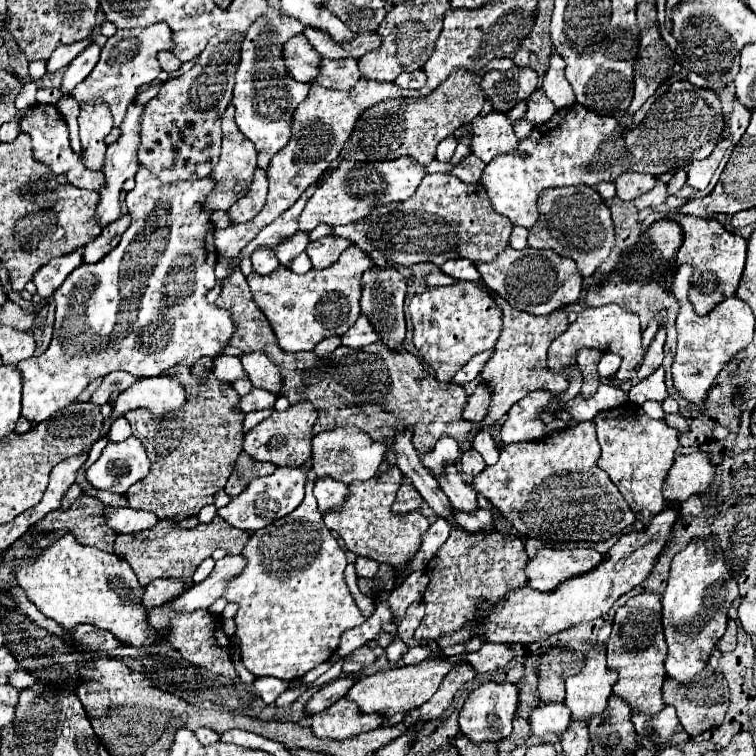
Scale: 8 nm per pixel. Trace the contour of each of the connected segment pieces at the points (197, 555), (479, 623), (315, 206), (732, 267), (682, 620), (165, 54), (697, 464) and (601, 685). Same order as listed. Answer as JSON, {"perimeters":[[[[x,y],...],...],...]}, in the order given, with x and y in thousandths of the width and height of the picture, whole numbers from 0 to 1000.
{"perimeters":[[[[288,681],[278,692],[265,692],[257,700],[241,700],[241,697],[233,697],[233,692],[225,687],[212,687],[204,700],[183,702],[175,708],[156,708],[153,731],[159,737],[167,737],[185,774],[193,776],[198,769],[209,763],[214,766],[238,763],[243,769],[251,769],[262,747],[270,739],[275,739],[283,726],[296,724],[302,731],[320,731],[328,713],[331,713],[331,705],[310,700],[307,694],[299,694],[299,689],[294,689],[294,684]]],[[[894,668],[873,676],[862,687],[862,692],[849,702],[833,702],[823,708],[810,721],[810,726],[799,734],[799,739],[786,753],[780,753],[780,758],[754,763],[754,769],[746,769],[743,774],[738,774],[725,784],[706,782],[704,776],[696,774],[669,784],[667,792],[659,795],[656,800],[646,795],[632,795],[630,821],[622,824],[627,840],[648,851],[669,851],[669,853],[706,851],[706,848],[725,845],[728,840],[741,837],[746,832],[802,813],[817,790],[823,790],[825,784],[831,784],[833,779],[844,776],[849,769],[857,766],[876,726],[884,718],[884,710],[894,689],[897,689]]],[[[526,208],[521,213],[497,213],[497,216],[471,216],[471,213],[450,213],[444,229],[437,229],[431,239],[418,250],[405,276],[397,284],[397,303],[413,306],[418,298],[431,295],[437,300],[460,298],[479,292],[492,276],[503,271],[513,271],[519,266],[537,266],[563,234],[563,221],[542,208]]],[[[892,276],[884,282],[881,279],[860,282],[852,292],[852,303],[860,300],[862,295],[868,295],[870,290],[889,290],[902,298],[905,321],[897,329],[894,345],[918,351],[915,380],[913,380],[910,393],[913,393],[923,417],[937,417],[950,401],[960,398],[963,393],[968,393],[974,388],[976,374],[979,374],[979,364],[984,356],[984,345],[987,345],[987,316],[974,308],[960,306],[947,290],[926,290],[926,287],[905,284]]],[[[947,713],[913,718],[907,726],[894,731],[886,750],[884,776],[876,787],[876,827],[884,851],[884,869],[878,880],[886,898],[910,903],[931,885],[947,848],[960,835],[963,806],[974,790],[976,771],[960,750],[955,724]]],[[[212,67],[209,70],[209,83],[212,83],[212,89],[214,89],[214,94],[220,94],[220,97],[228,97],[228,94],[235,94],[238,91],[238,81],[225,70],[225,67]]],[[[923,597],[913,602],[899,602],[878,636],[876,652],[884,665],[902,665],[913,655],[931,652],[944,634],[944,618],[939,607]]],[[[783,856],[772,869],[767,890],[749,898],[746,933],[757,940],[757,951],[778,954],[786,946],[796,946],[815,896],[802,880],[802,856]]]]}

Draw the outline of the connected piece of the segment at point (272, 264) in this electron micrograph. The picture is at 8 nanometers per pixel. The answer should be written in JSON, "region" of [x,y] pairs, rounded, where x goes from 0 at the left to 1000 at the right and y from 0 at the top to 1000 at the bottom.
{"region":[[[352,327],[339,329],[339,335],[331,343],[333,343],[336,358],[341,358],[344,364],[352,364],[352,361],[357,361],[357,358],[362,358],[368,353],[368,343],[365,343],[362,332],[357,332]]]}

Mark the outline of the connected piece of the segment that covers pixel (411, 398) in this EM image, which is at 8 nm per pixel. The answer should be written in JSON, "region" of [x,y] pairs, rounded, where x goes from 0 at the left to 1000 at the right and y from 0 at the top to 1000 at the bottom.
{"region":[[[310,356],[294,372],[294,385],[286,396],[286,403],[307,411],[315,440],[304,456],[320,462],[323,467],[349,464],[370,485],[373,522],[381,525],[384,536],[410,530],[421,541],[415,575],[431,567],[468,562],[519,594],[521,573],[540,567],[548,575],[548,591],[556,602],[569,597],[574,586],[587,575],[601,578],[608,589],[619,586],[622,560],[611,554],[611,545],[606,545],[606,554],[604,545],[599,545],[611,544],[616,536],[614,512],[603,507],[579,507],[574,496],[561,491],[550,470],[513,462],[505,451],[476,462],[452,456],[452,483],[442,483],[442,464],[429,475],[418,472],[415,464],[378,467],[368,456],[352,417],[336,401],[333,385],[317,356]]]}

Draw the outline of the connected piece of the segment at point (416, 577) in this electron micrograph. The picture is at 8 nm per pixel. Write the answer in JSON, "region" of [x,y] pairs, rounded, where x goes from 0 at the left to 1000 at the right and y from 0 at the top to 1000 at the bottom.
{"region":[[[548,755],[540,766],[534,766],[532,774],[526,774],[516,790],[513,790],[513,798],[516,798],[516,808],[519,813],[526,816],[524,827],[532,821],[537,806],[548,798],[548,795],[558,795],[558,787],[563,782],[563,774],[566,774],[566,761],[561,755]]]}

